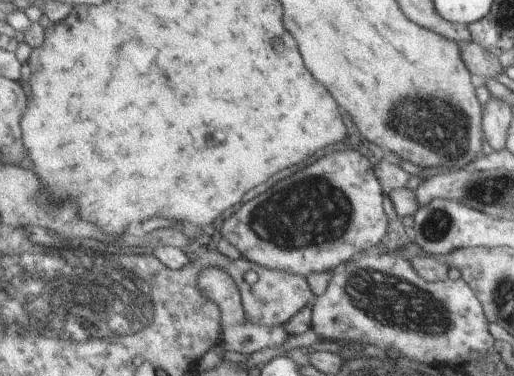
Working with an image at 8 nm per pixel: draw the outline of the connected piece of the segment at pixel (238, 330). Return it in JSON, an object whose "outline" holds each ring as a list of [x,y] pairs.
{"outline":[[[206,267],[200,271],[196,280],[202,295],[223,309],[224,332],[223,345],[221,346],[223,349],[249,355],[255,351],[261,351],[265,347],[275,347],[275,345],[285,343],[288,333],[283,326],[259,326],[258,323],[252,324],[246,319],[240,287],[225,268]]]}

